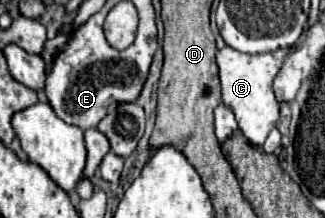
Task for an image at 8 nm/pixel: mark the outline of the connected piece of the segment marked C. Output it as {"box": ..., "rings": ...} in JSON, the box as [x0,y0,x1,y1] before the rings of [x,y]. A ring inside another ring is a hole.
{"box":[217,47,289,147],"rings":[[[223,47],[221,51],[217,51],[221,101],[235,113],[239,129],[249,139],[249,143],[255,147],[265,143],[269,131],[275,127],[275,123],[279,119],[279,103],[273,95],[273,79],[279,73],[287,53],[289,53],[289,49],[279,49],[273,53],[263,53],[263,55],[239,53],[231,47]]]}

